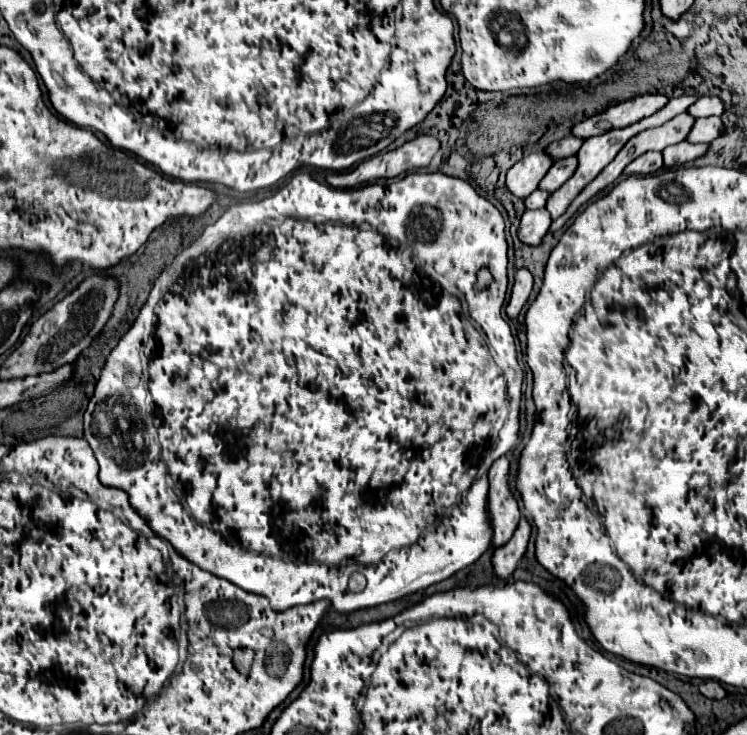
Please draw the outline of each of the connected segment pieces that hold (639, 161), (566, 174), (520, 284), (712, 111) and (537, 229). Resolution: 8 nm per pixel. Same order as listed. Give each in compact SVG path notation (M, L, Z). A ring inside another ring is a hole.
M646 152L646 154L638 156L634 162L628 164L628 168L624 170L624 176L632 176L632 174L654 174L654 172L658 172L662 168L664 168L662 154L658 154L658 152Z
M576 156L556 160L554 166L550 168L550 172L542 178L540 188L546 190L546 192L556 192L566 180L570 180L570 176L574 176L576 168L578 168L578 158Z
M520 268L516 272L516 280L514 280L514 288L512 288L512 296L510 296L510 302L506 306L506 312L510 318L516 318L522 310L522 306L526 304L530 292L532 292L532 286L534 286L534 278L530 274L528 268Z
M702 96L698 102L694 102L688 112L696 118L708 118L708 116L722 116L724 114L724 102L718 96Z
M538 208L538 210L526 210L522 220L520 220L520 230L518 236L524 244L530 246L540 246L542 238L546 236L548 228L552 224L552 216L546 208Z

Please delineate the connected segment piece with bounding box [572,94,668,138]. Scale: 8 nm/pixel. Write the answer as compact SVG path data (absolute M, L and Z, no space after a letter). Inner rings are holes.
M662 94L636 96L632 100L610 106L602 114L596 114L596 116L590 116L590 118L582 120L580 124L576 124L572 128L572 134L582 136L582 138L592 138L592 136L604 134L612 128L624 128L624 126L640 122L642 118L652 116L654 112L664 108L666 104L668 104L668 98L662 96Z

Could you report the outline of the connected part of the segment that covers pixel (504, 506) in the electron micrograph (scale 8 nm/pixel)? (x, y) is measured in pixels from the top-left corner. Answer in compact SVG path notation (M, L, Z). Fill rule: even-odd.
M512 456L498 458L490 468L490 492L488 492L488 508L494 524L494 544L502 546L516 530L516 524L520 520L518 502L512 494L508 474L510 474L510 460Z

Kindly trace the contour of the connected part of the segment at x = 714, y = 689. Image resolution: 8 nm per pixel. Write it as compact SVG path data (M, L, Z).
M706 680L700 684L700 692L706 696L706 698L724 698L726 696L726 690L716 682L716 680Z

